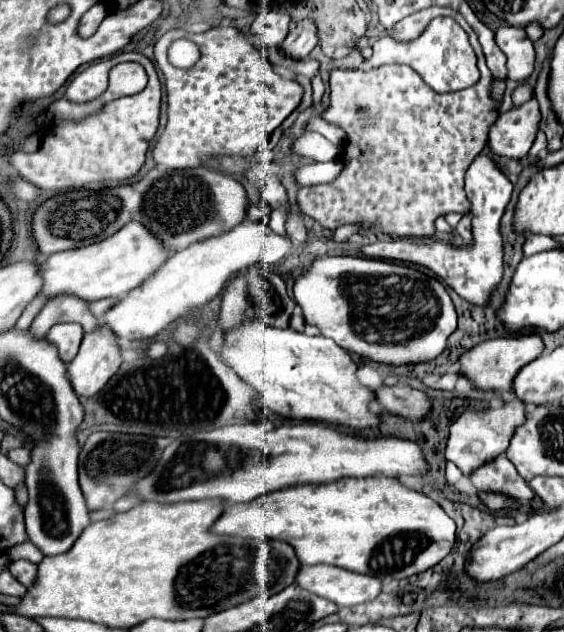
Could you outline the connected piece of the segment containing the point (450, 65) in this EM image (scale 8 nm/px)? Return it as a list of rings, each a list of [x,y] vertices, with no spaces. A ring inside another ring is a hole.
[[[434,18],[426,30],[410,40],[410,42],[394,42],[390,34],[386,32],[382,38],[378,38],[374,44],[374,54],[366,62],[370,66],[382,66],[382,64],[406,64],[414,68],[422,80],[438,94],[446,92],[456,92],[468,86],[474,86],[480,78],[478,66],[476,66],[476,56],[474,50],[468,42],[466,32],[452,20],[452,18]]]

